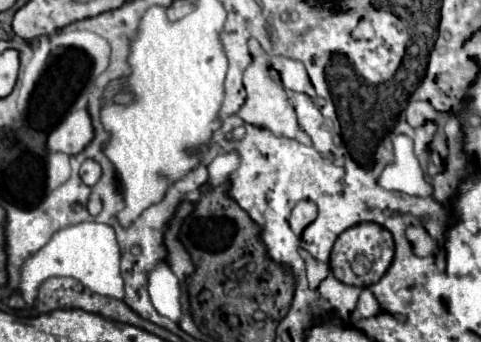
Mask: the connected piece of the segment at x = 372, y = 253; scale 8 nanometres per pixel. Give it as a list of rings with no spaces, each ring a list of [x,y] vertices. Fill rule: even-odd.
[[[360,223],[352,229],[346,229],[334,243],[334,249],[332,249],[332,257],[330,257],[330,269],[334,273],[336,279],[340,279],[342,283],[348,283],[348,285],[356,285],[356,287],[366,287],[366,285],[372,285],[376,283],[384,271],[388,269],[390,261],[392,261],[392,251],[394,251],[394,245],[392,245],[392,237],[390,233],[382,231],[380,225],[376,223]],[[358,257],[364,257],[368,261],[370,267],[364,269],[364,273],[358,273],[356,269],[352,269],[354,261]]]

